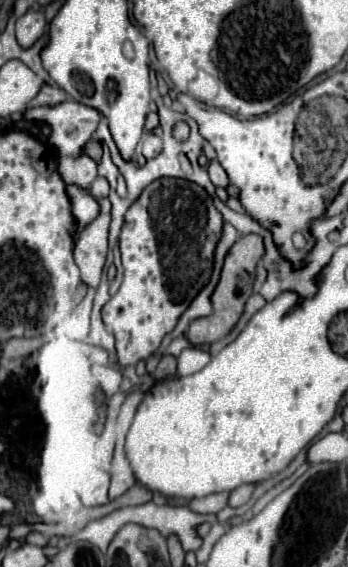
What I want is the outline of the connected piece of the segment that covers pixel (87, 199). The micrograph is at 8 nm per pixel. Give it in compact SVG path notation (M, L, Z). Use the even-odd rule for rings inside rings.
M68 184L66 186L66 194L70 198L70 208L72 208L72 216L74 216L76 228L82 230L84 226L88 226L98 216L100 204L90 194L88 188L80 188L76 184Z

